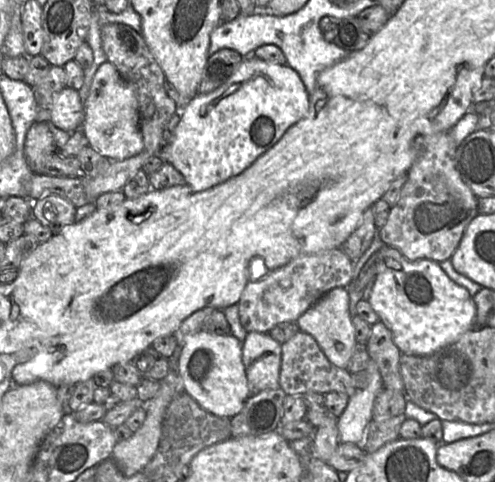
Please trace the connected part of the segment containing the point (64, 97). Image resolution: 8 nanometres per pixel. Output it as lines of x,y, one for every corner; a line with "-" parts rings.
66,86
53,99
50,106
51,122
59,129
72,133
82,129
84,105
79,92

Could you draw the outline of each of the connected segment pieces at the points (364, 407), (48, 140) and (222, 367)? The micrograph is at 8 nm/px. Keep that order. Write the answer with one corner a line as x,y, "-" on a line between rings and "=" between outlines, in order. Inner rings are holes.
369,359
365,369
368,385
357,390
349,399
345,411
336,419
339,440
352,443
363,449
363,435
368,424
373,420
373,405
384,384
377,364
=
35,121
26,134
24,153
33,174
43,174
51,156
57,152
53,135
45,122
=
204,330
185,337
178,359
182,390
193,397
206,411
232,418
252,395
242,359
242,346
233,335
217,335

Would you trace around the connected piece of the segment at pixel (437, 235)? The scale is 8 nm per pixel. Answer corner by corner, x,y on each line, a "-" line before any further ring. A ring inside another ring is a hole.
450,131
440,132
432,135
421,135
417,136
414,140
414,145
416,149
416,159
414,160
411,168
407,173
407,181
404,184
399,200
395,206
390,209
390,213
386,224
379,228
378,235
380,235
382,241
385,245
389,245
397,249
402,256
404,256
409,261
416,261
420,259
429,259
436,262
442,262
451,258
455,250
457,249
463,234
469,225
469,223
479,214
478,213
478,197
472,192
472,190
464,183
459,171
456,168
456,151
459,144
456,144
451,138

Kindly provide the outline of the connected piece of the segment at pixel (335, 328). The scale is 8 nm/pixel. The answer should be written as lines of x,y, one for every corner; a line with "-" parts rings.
344,287
334,288
323,295
296,321
300,331
310,334
327,359
342,369
348,368
357,343
349,303
350,297
347,289

